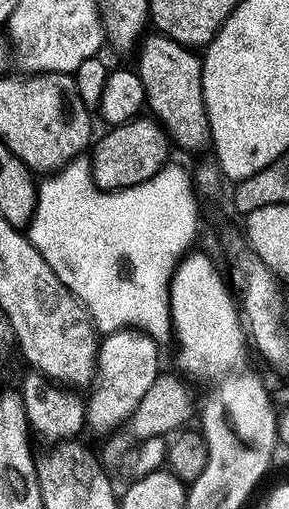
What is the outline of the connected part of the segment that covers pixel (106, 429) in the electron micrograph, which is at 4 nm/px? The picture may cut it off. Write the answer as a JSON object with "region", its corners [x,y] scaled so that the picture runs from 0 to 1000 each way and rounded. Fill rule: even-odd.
{"region":[[[464,646],[388,650],[353,660],[339,705],[329,711],[329,739],[311,754],[315,778],[298,778],[298,837],[318,839],[353,859],[408,849],[453,821],[488,780],[502,778],[536,743],[557,735],[550,723],[554,676],[512,658]]]}

